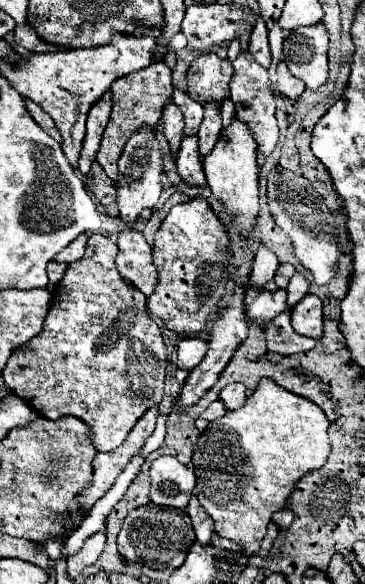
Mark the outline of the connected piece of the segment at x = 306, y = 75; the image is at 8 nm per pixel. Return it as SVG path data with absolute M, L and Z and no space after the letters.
M316 23L310 27L298 27L290 31L290 35L284 39L284 57L290 73L306 83L308 89L318 89L328 79L328 31L324 23Z

